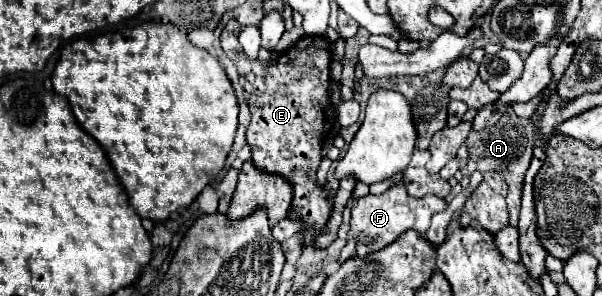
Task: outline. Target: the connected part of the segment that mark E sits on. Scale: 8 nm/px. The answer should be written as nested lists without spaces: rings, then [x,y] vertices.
[[[230,18],[228,24],[222,30],[222,50],[226,52],[226,56],[236,64],[240,76],[245,79],[244,90],[247,94],[247,105],[250,110],[250,126],[248,126],[248,144],[252,146],[252,162],[258,170],[266,172],[266,174],[278,174],[284,180],[288,180],[292,184],[294,196],[292,196],[292,206],[290,206],[290,218],[298,218],[302,222],[302,236],[310,234],[314,242],[314,238],[324,230],[330,212],[332,212],[332,198],[326,194],[324,188],[318,186],[318,178],[316,178],[316,170],[320,166],[320,150],[322,150],[322,142],[324,138],[330,134],[330,130],[334,128],[334,106],[328,100],[328,86],[330,86],[330,62],[332,62],[332,48],[330,48],[330,40],[326,40],[324,36],[304,36],[296,42],[296,46],[288,48],[284,54],[280,54],[280,58],[270,60],[270,62],[262,62],[260,58],[248,58],[238,42],[238,34],[240,34],[240,24],[238,20]]]

